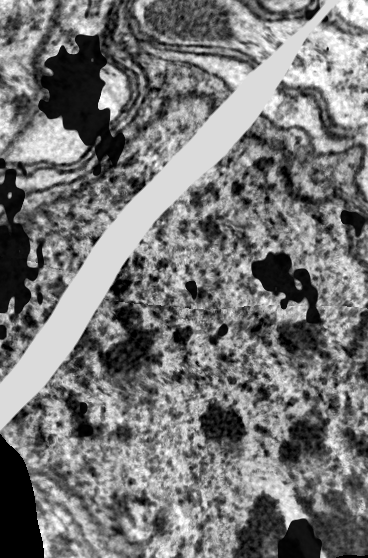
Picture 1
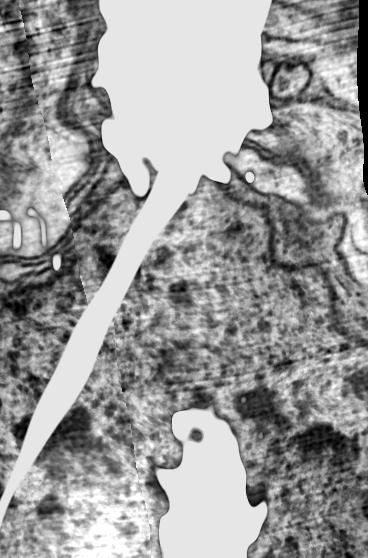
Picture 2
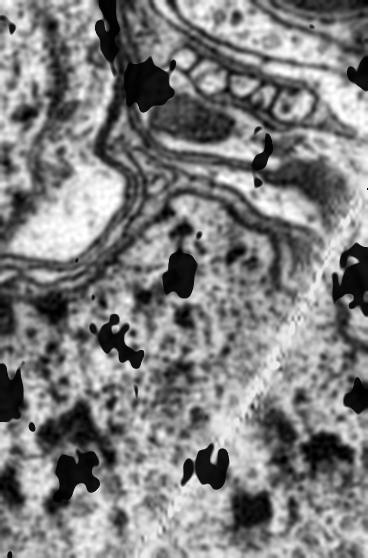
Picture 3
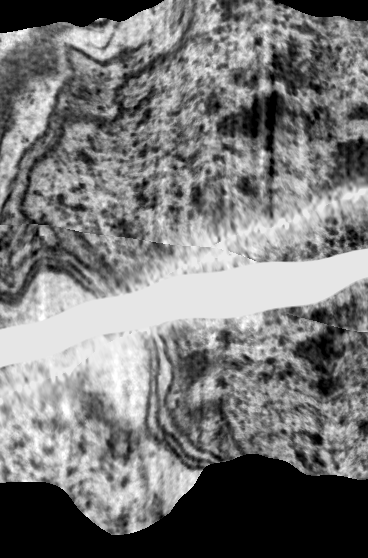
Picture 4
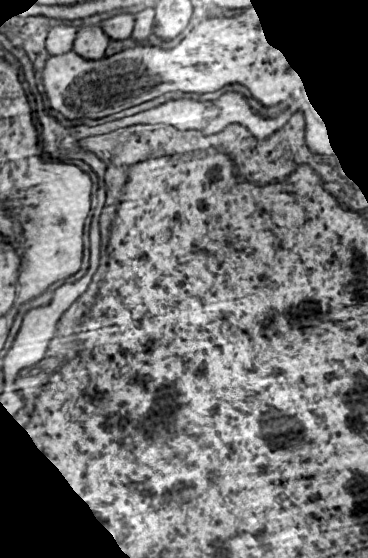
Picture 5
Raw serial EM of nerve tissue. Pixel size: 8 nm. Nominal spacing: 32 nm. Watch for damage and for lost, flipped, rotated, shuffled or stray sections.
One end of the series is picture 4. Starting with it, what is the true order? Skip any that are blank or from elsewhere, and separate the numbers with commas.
4, 3, 2, 1, 5

